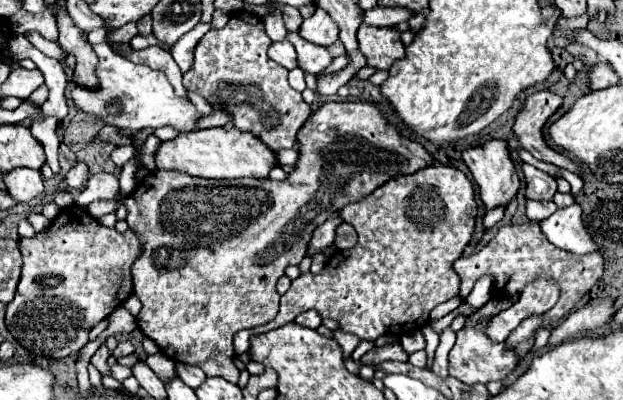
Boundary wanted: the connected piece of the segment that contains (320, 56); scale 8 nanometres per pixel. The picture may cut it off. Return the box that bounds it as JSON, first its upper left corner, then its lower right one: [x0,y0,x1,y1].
[288,33,330,75]

